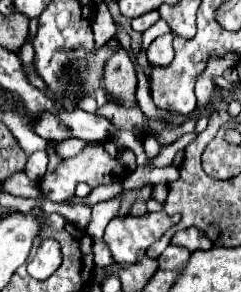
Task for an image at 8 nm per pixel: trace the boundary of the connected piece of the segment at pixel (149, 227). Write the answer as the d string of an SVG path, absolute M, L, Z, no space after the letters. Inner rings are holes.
M165 211L145 213L139 217L115 217L105 227L103 241L111 249L117 263L133 265L145 257L145 251L153 241L157 241L169 227L179 221L181 215L167 215Z

